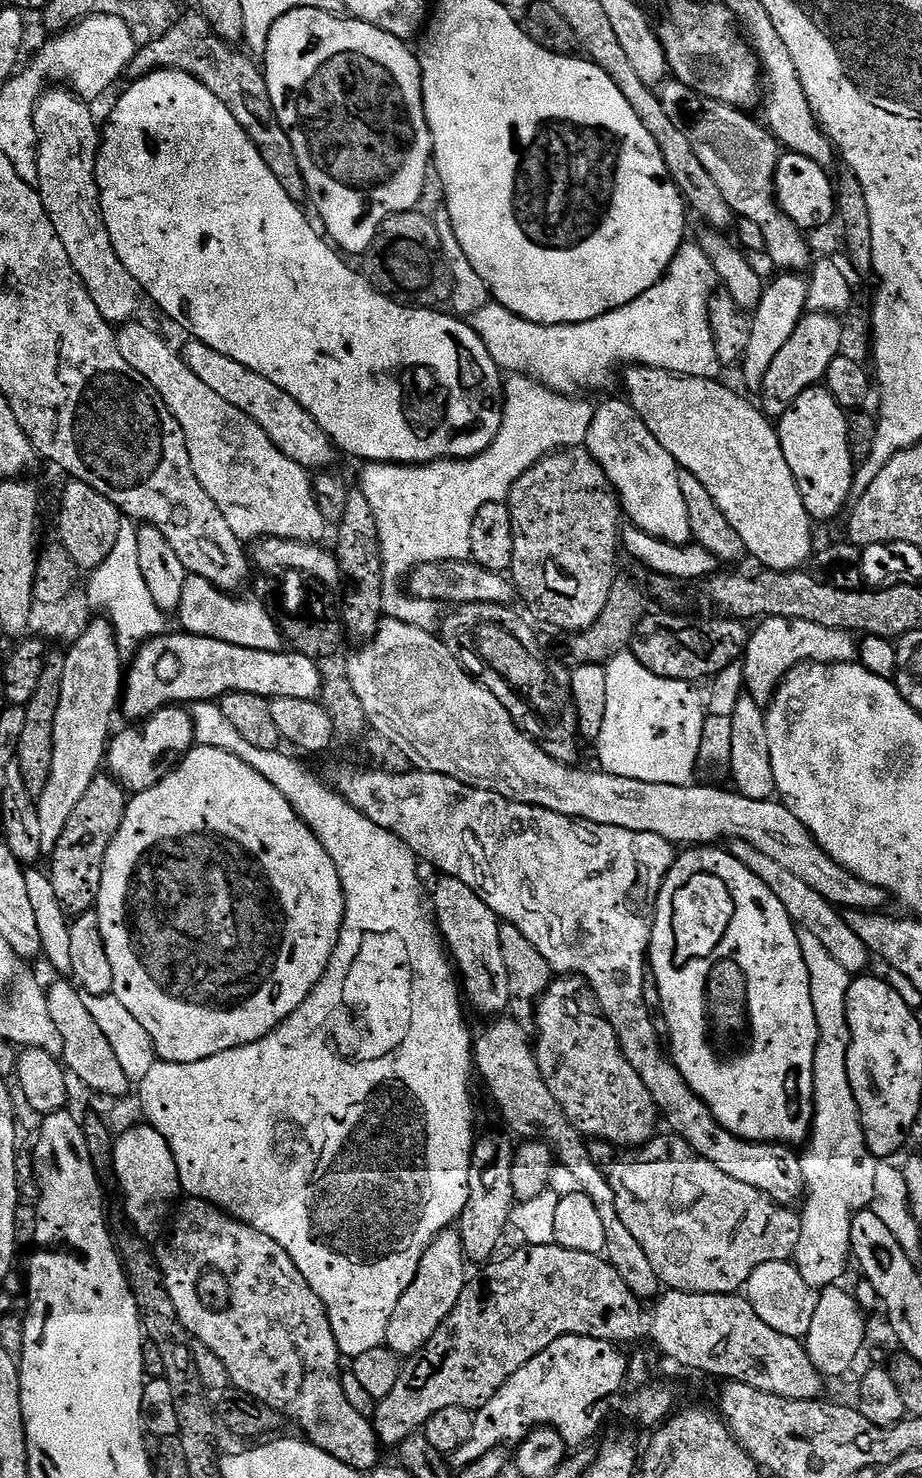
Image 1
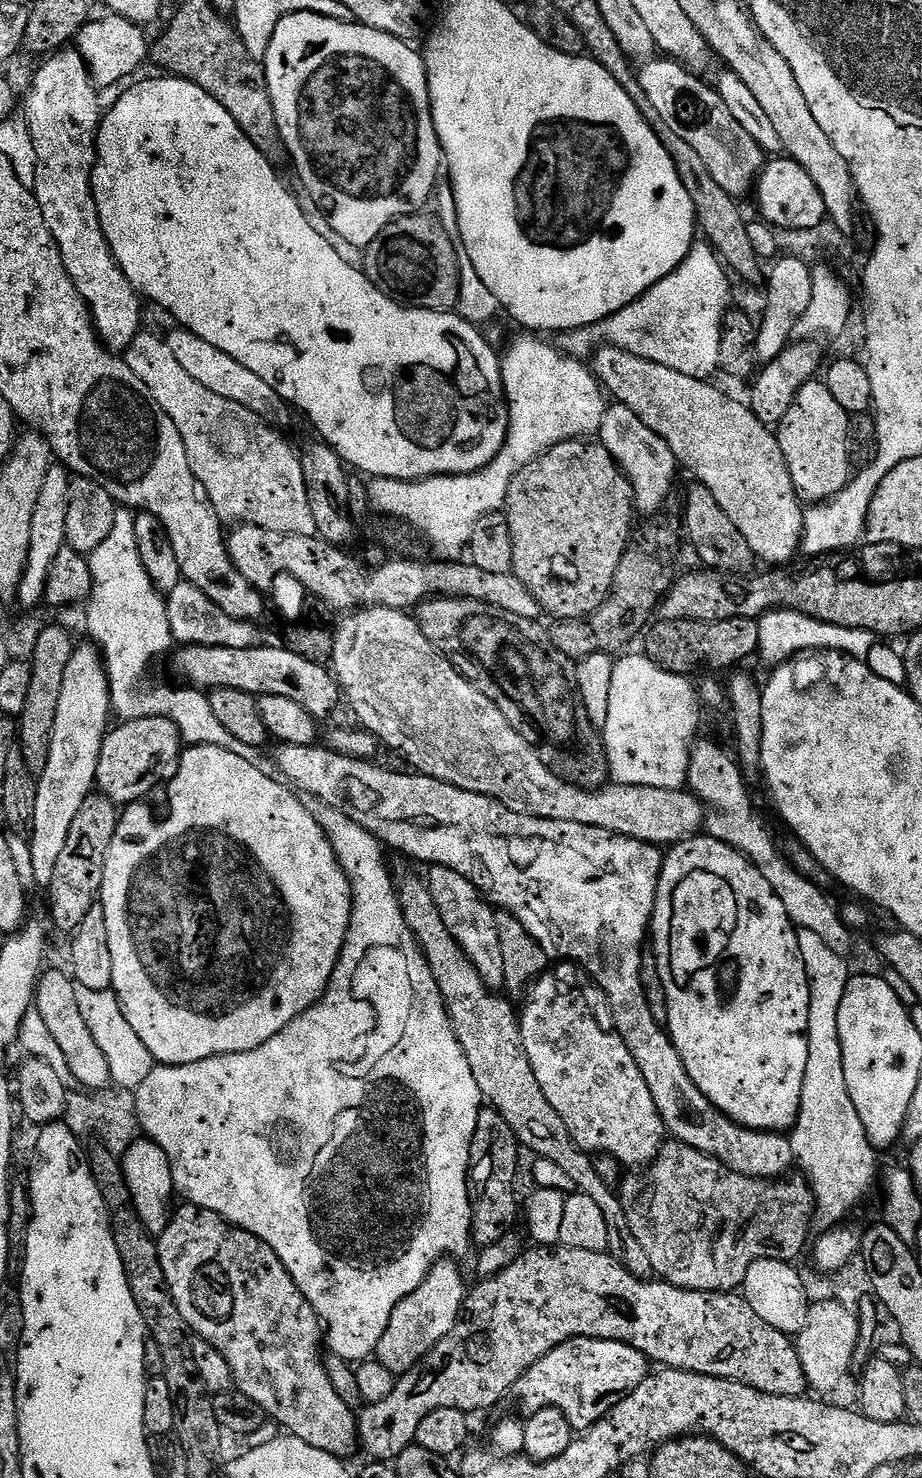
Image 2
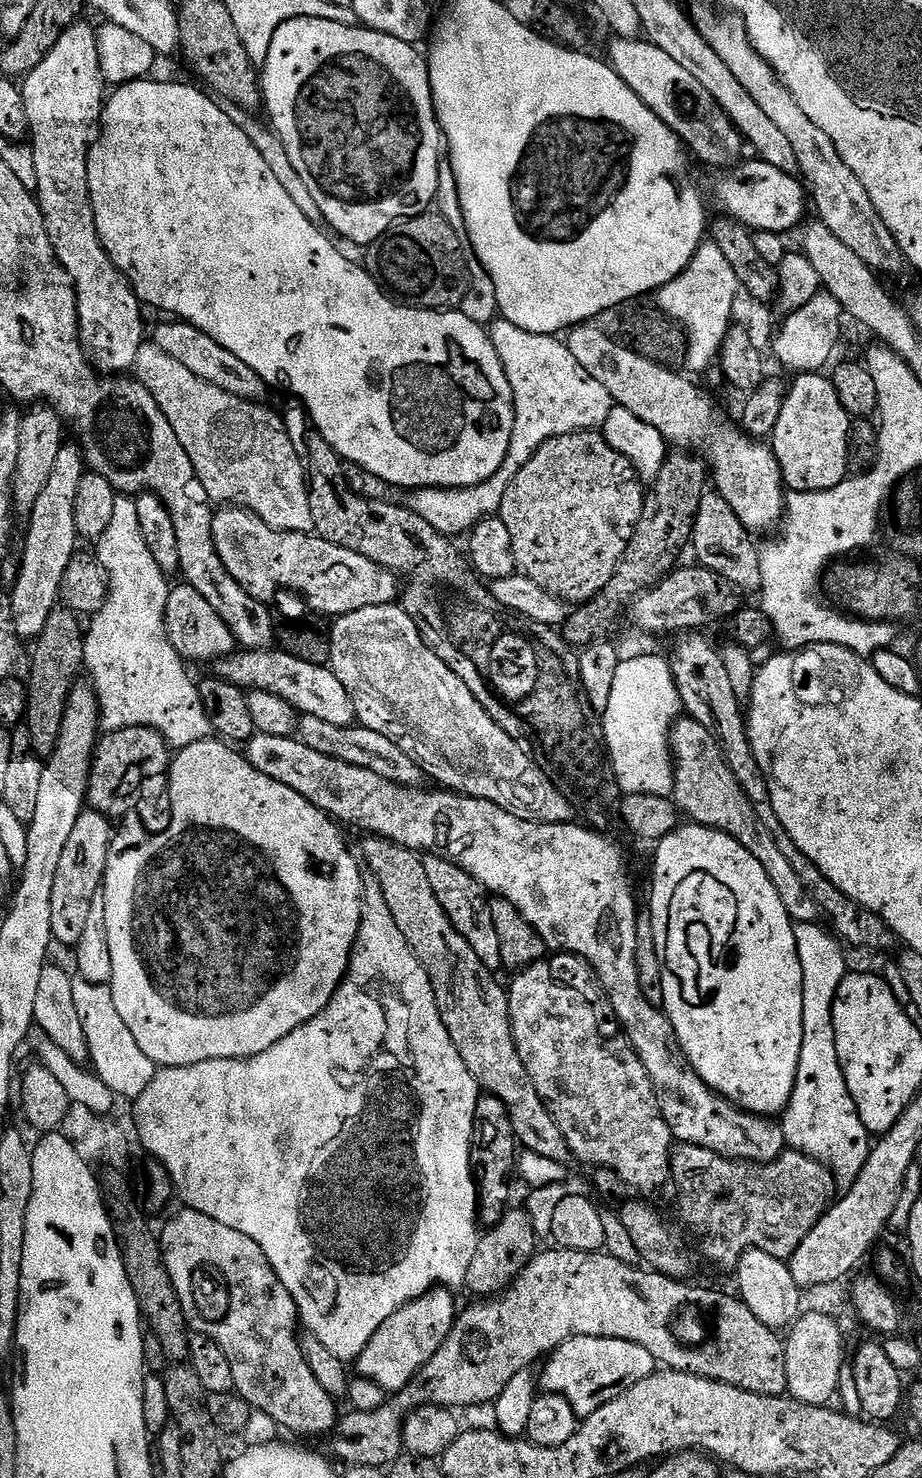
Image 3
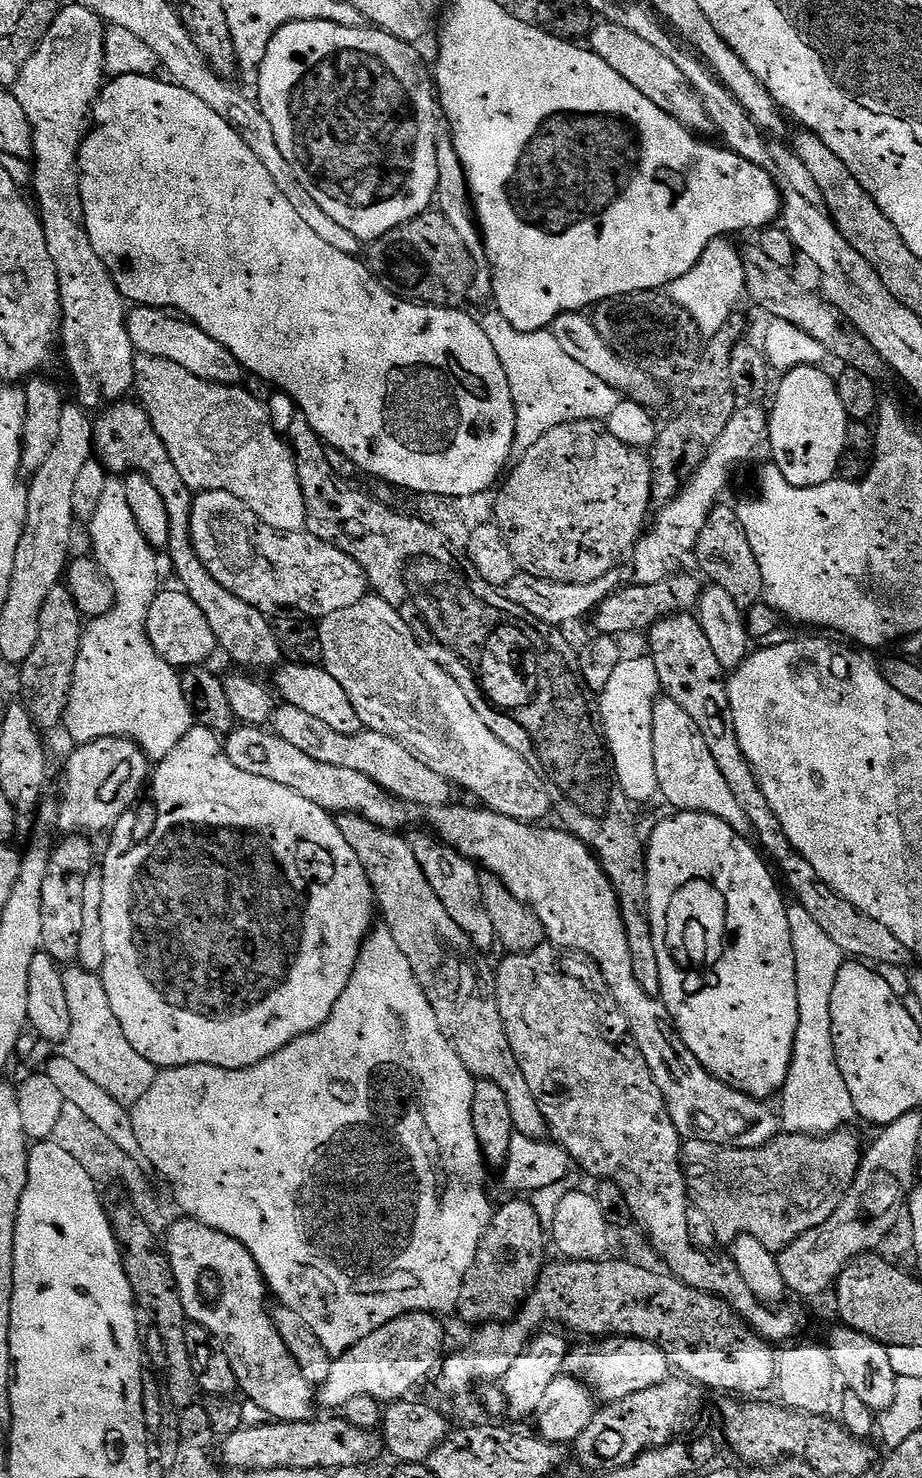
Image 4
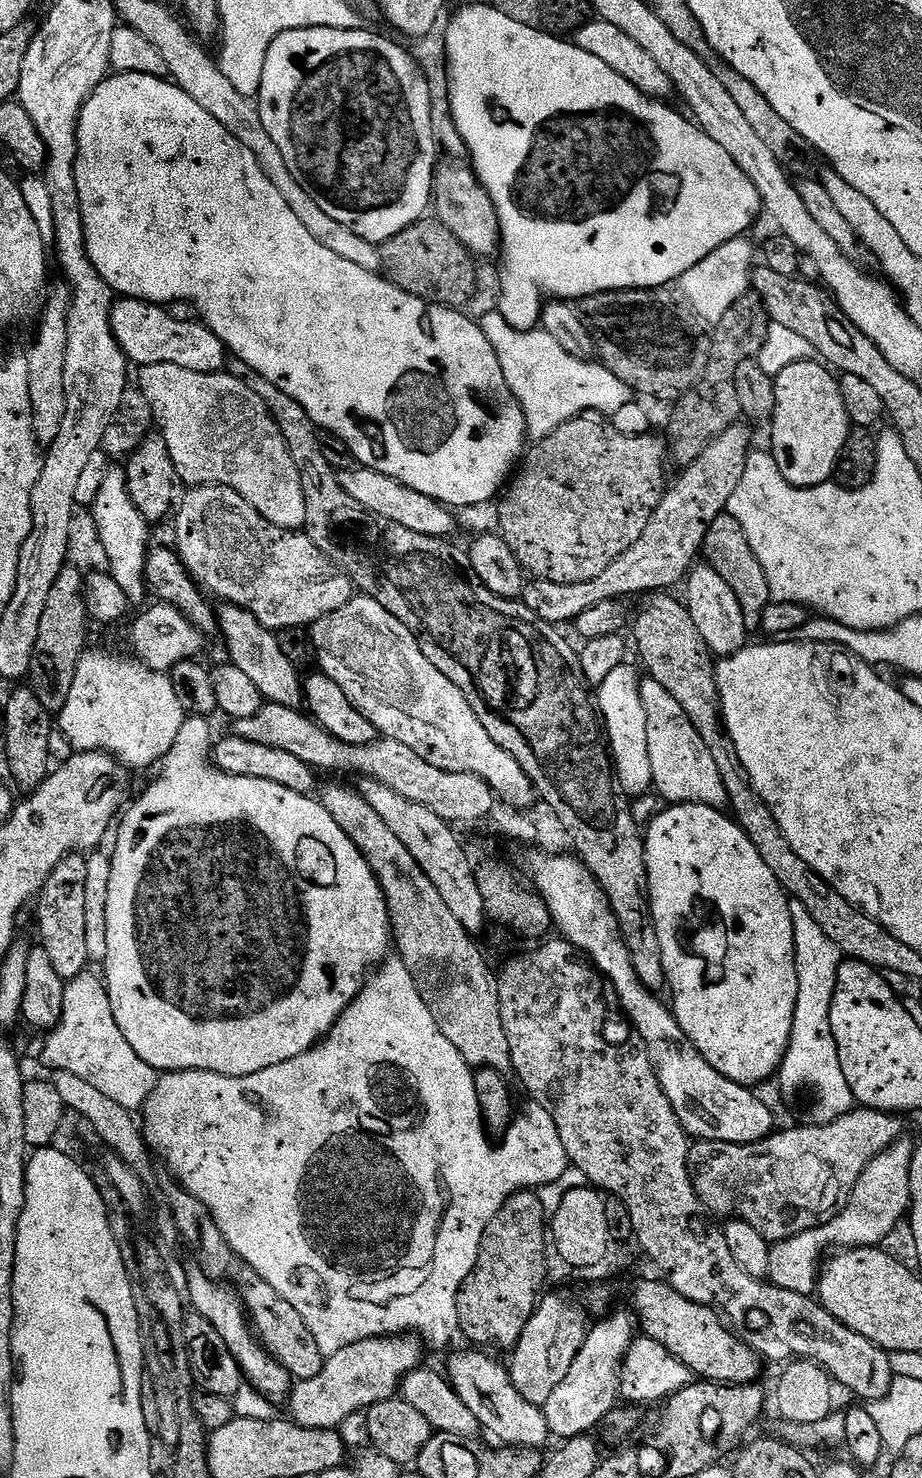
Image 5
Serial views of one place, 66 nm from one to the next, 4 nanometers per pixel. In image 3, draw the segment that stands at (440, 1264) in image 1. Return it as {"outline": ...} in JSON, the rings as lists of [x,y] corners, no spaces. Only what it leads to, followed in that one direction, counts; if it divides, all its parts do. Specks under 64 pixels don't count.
{"outline":[[[443,1286],[431,1288],[414,1302],[402,1306],[370,1338],[366,1350],[362,1350],[359,1360],[355,1361],[359,1375],[374,1380],[384,1388],[385,1393],[395,1394],[404,1389],[438,1354],[442,1342],[451,1334],[456,1324],[458,1307],[451,1291]]]}

